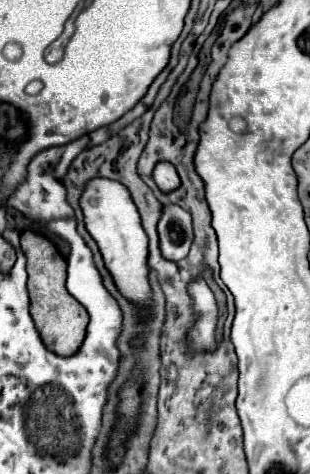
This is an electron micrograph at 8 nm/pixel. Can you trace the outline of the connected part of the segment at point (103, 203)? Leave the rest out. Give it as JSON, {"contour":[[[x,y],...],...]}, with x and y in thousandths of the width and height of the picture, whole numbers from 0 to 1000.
{"contour":[[[300,376],[274,388],[261,409],[261,443],[274,456],[281,489],[313,511],[339,561],[358,574],[390,620],[429,637],[474,641],[481,637],[481,595],[474,595],[474,494],[461,489],[455,460],[435,426],[423,422],[416,401],[358,376]]]}

